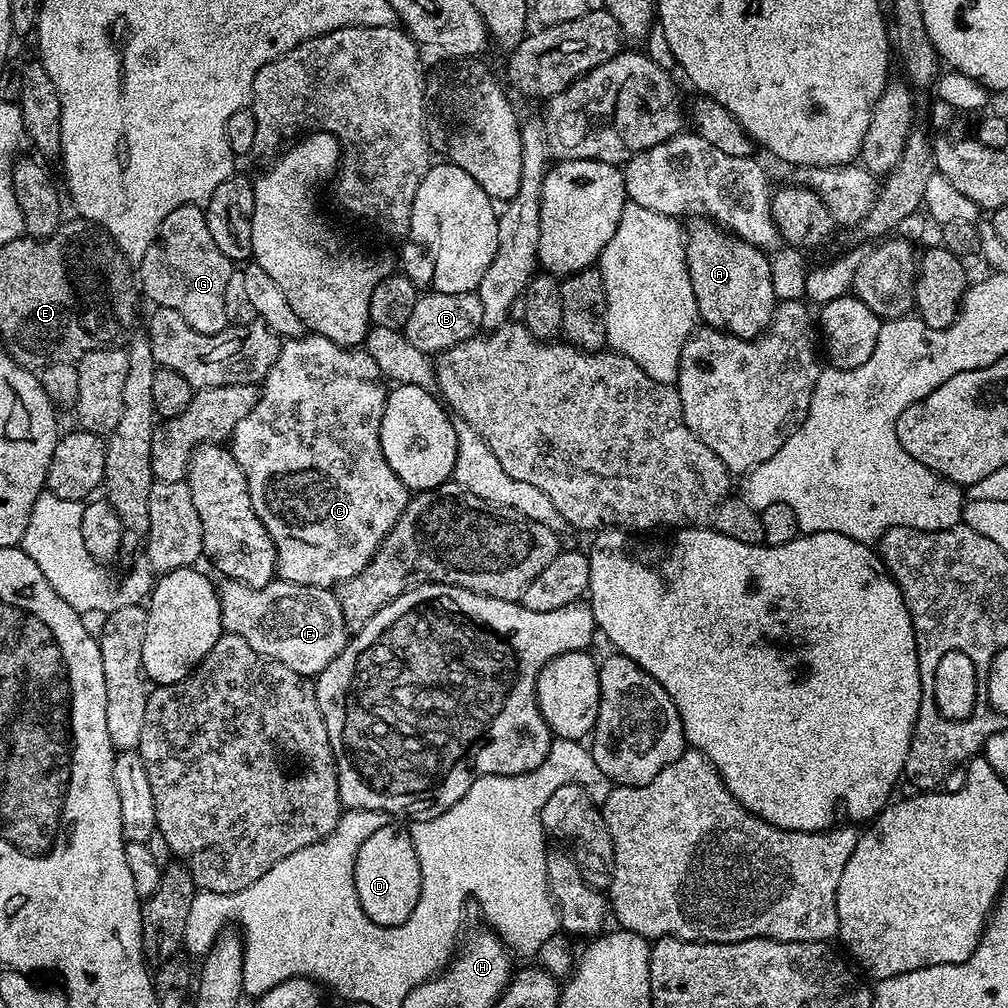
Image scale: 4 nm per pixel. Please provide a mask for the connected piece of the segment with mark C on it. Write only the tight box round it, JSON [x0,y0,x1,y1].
[230,334,410,589]

